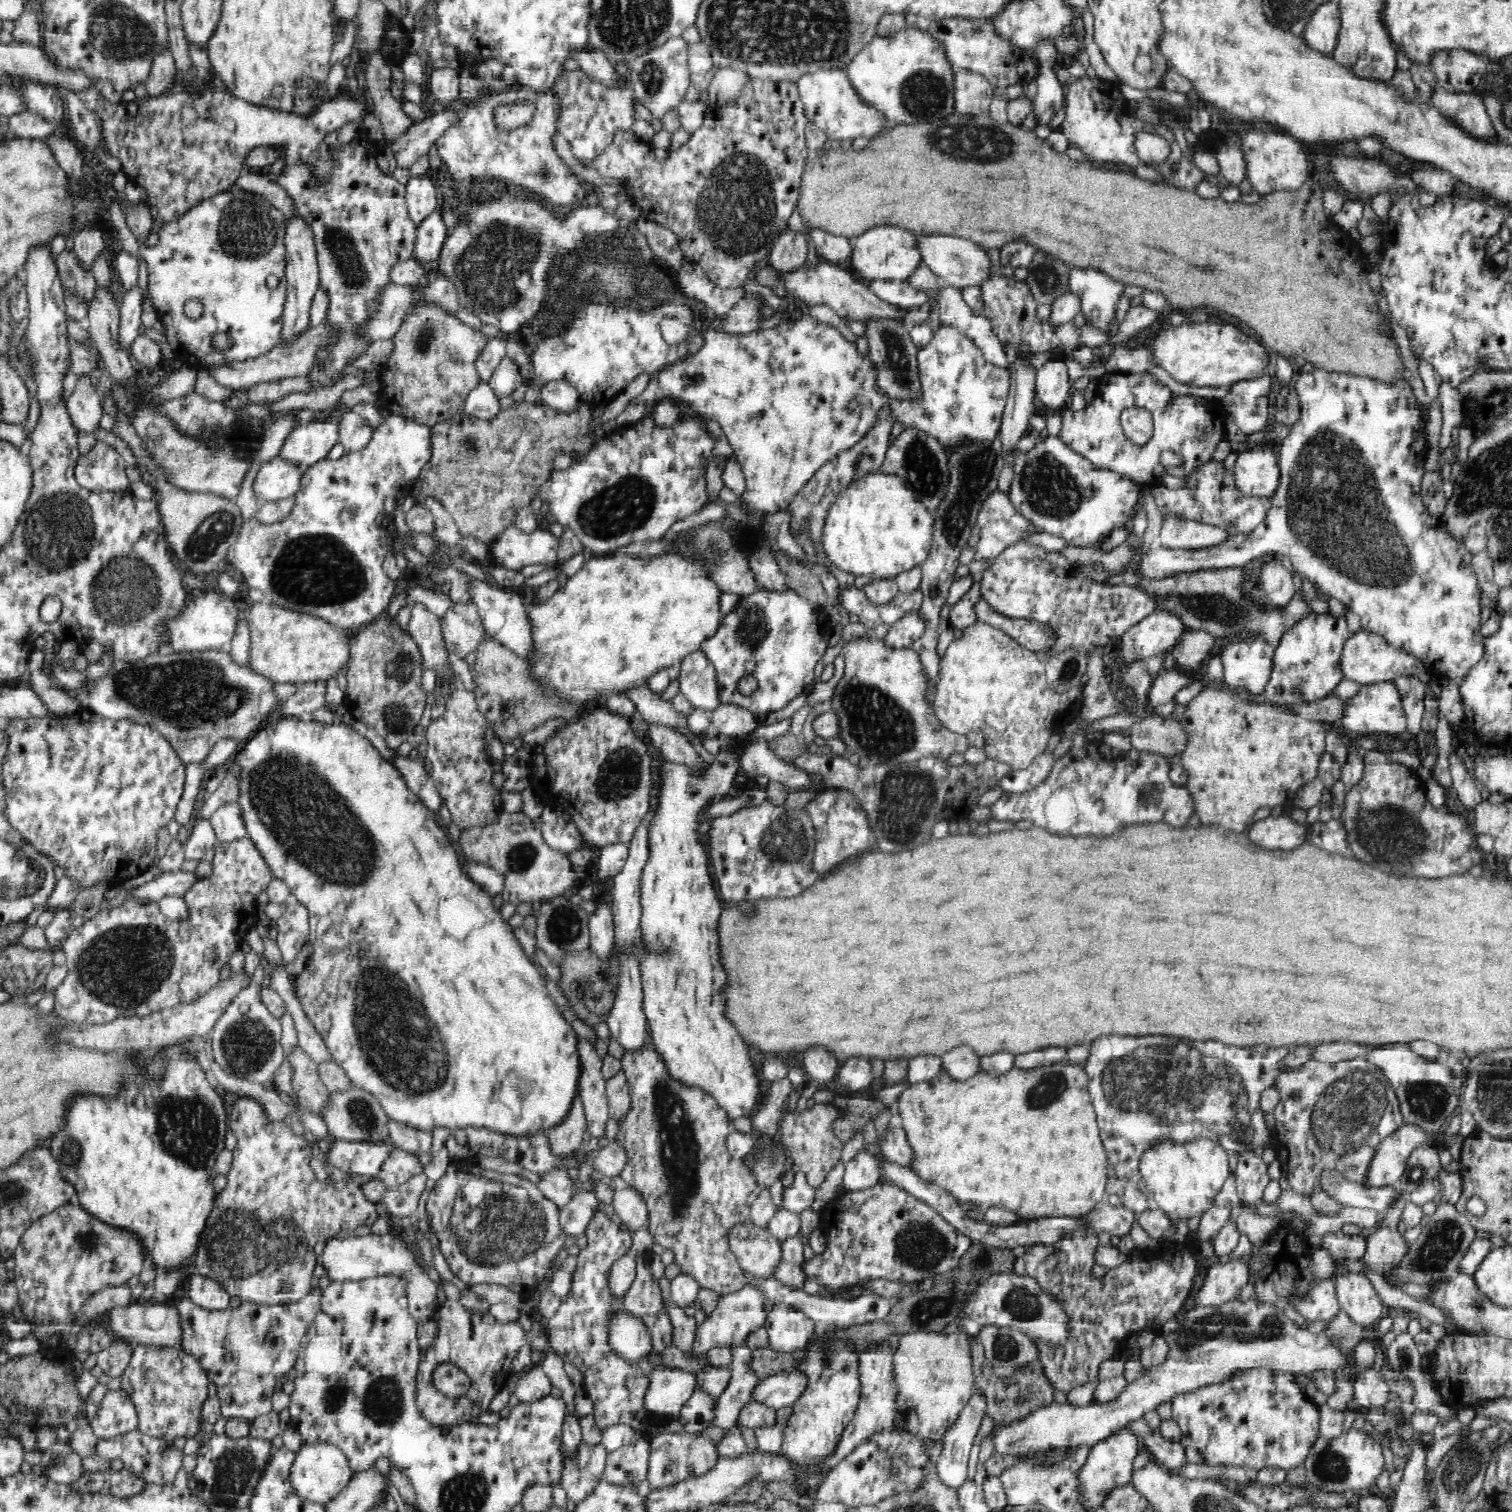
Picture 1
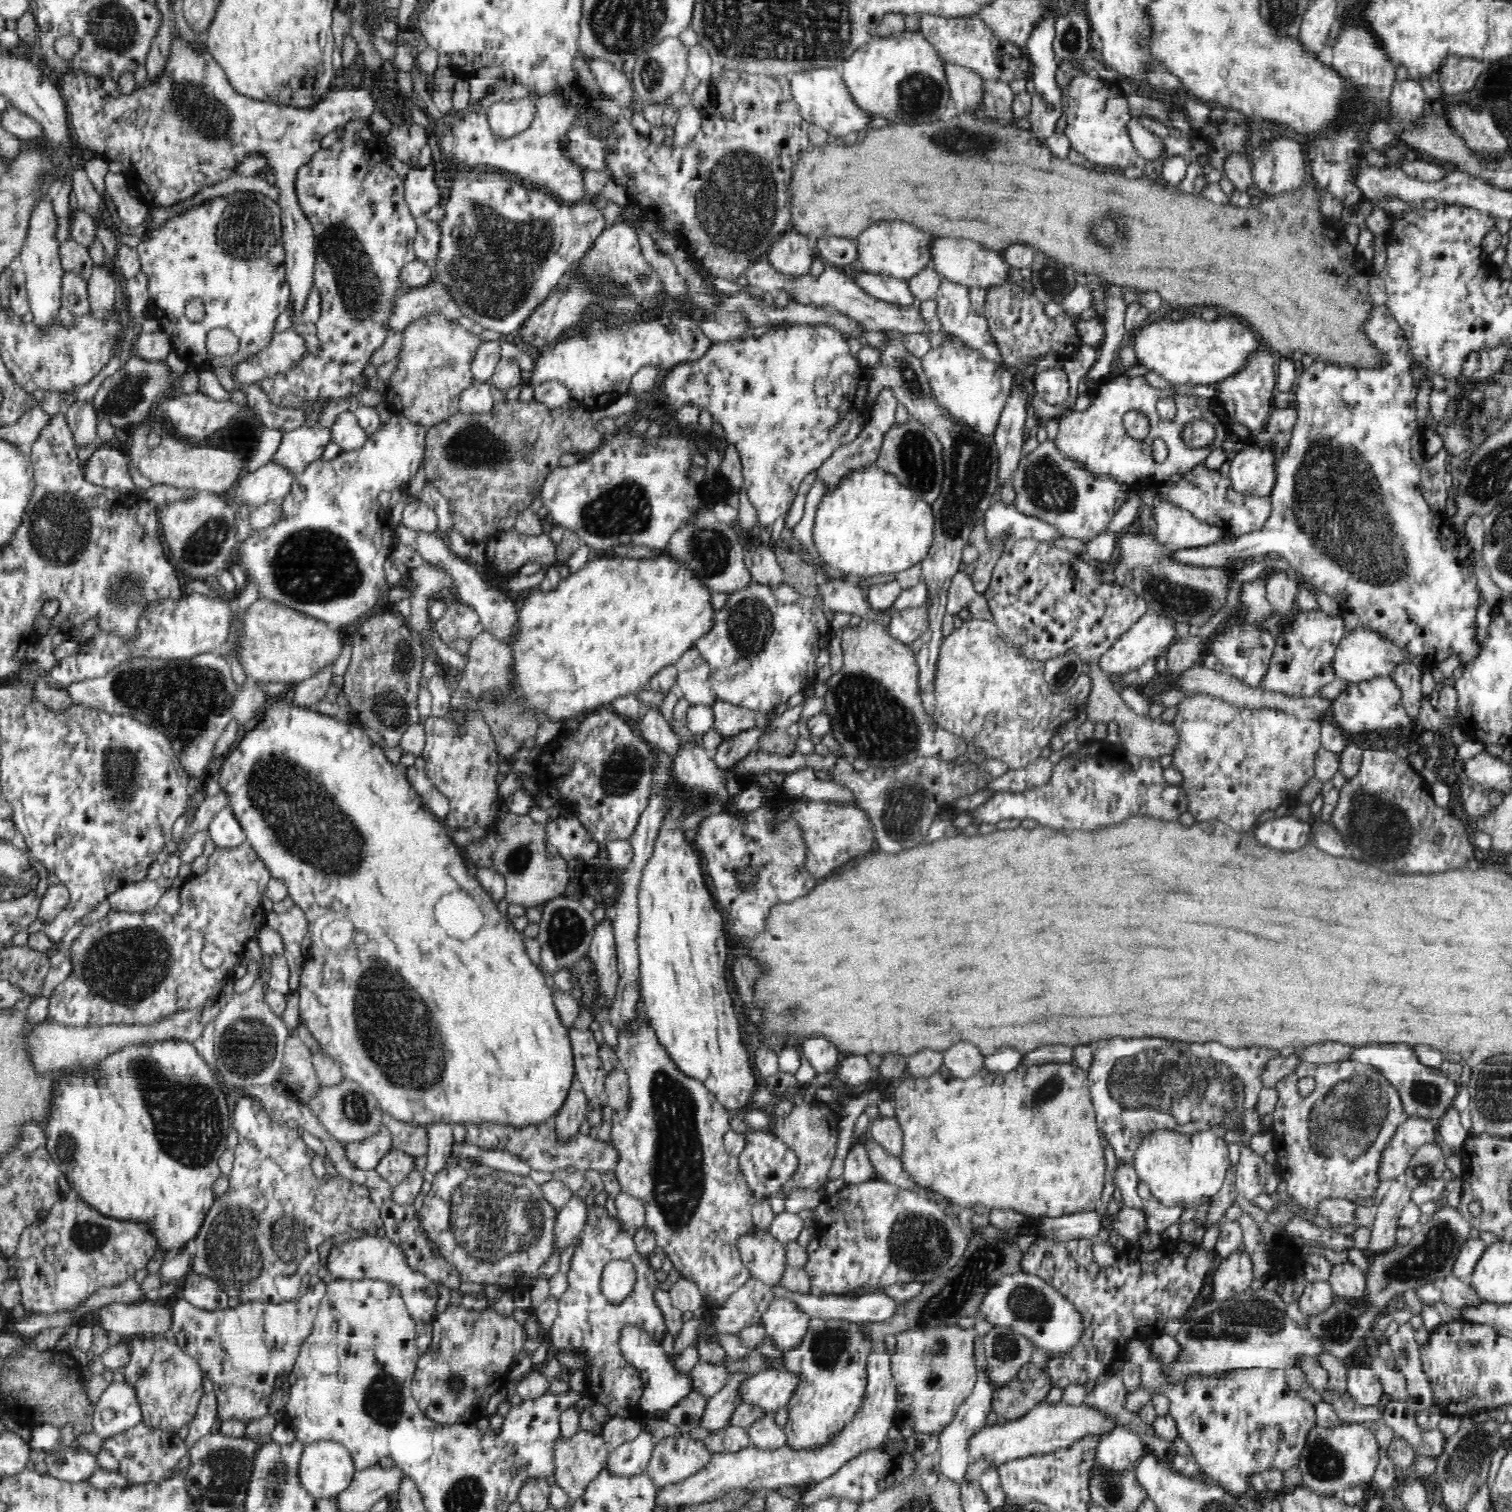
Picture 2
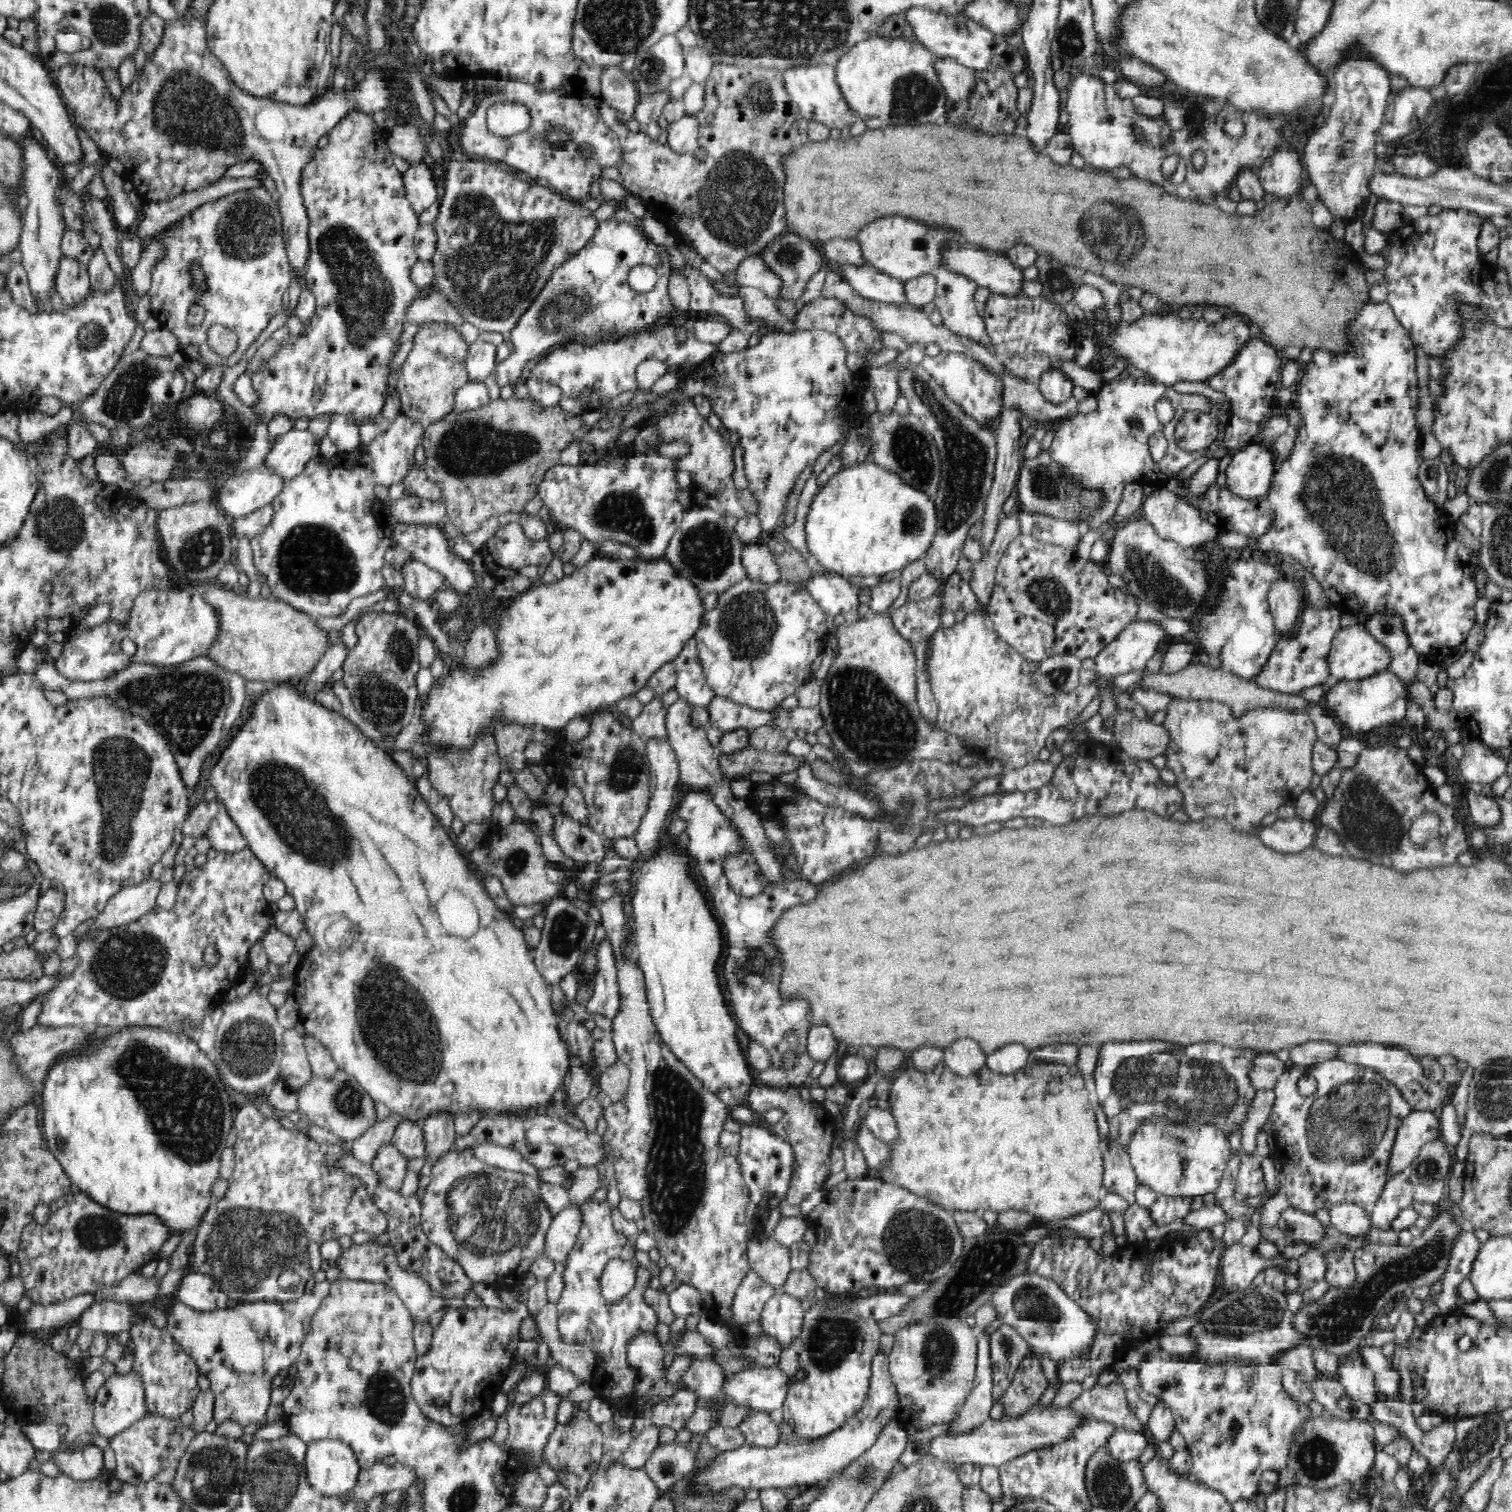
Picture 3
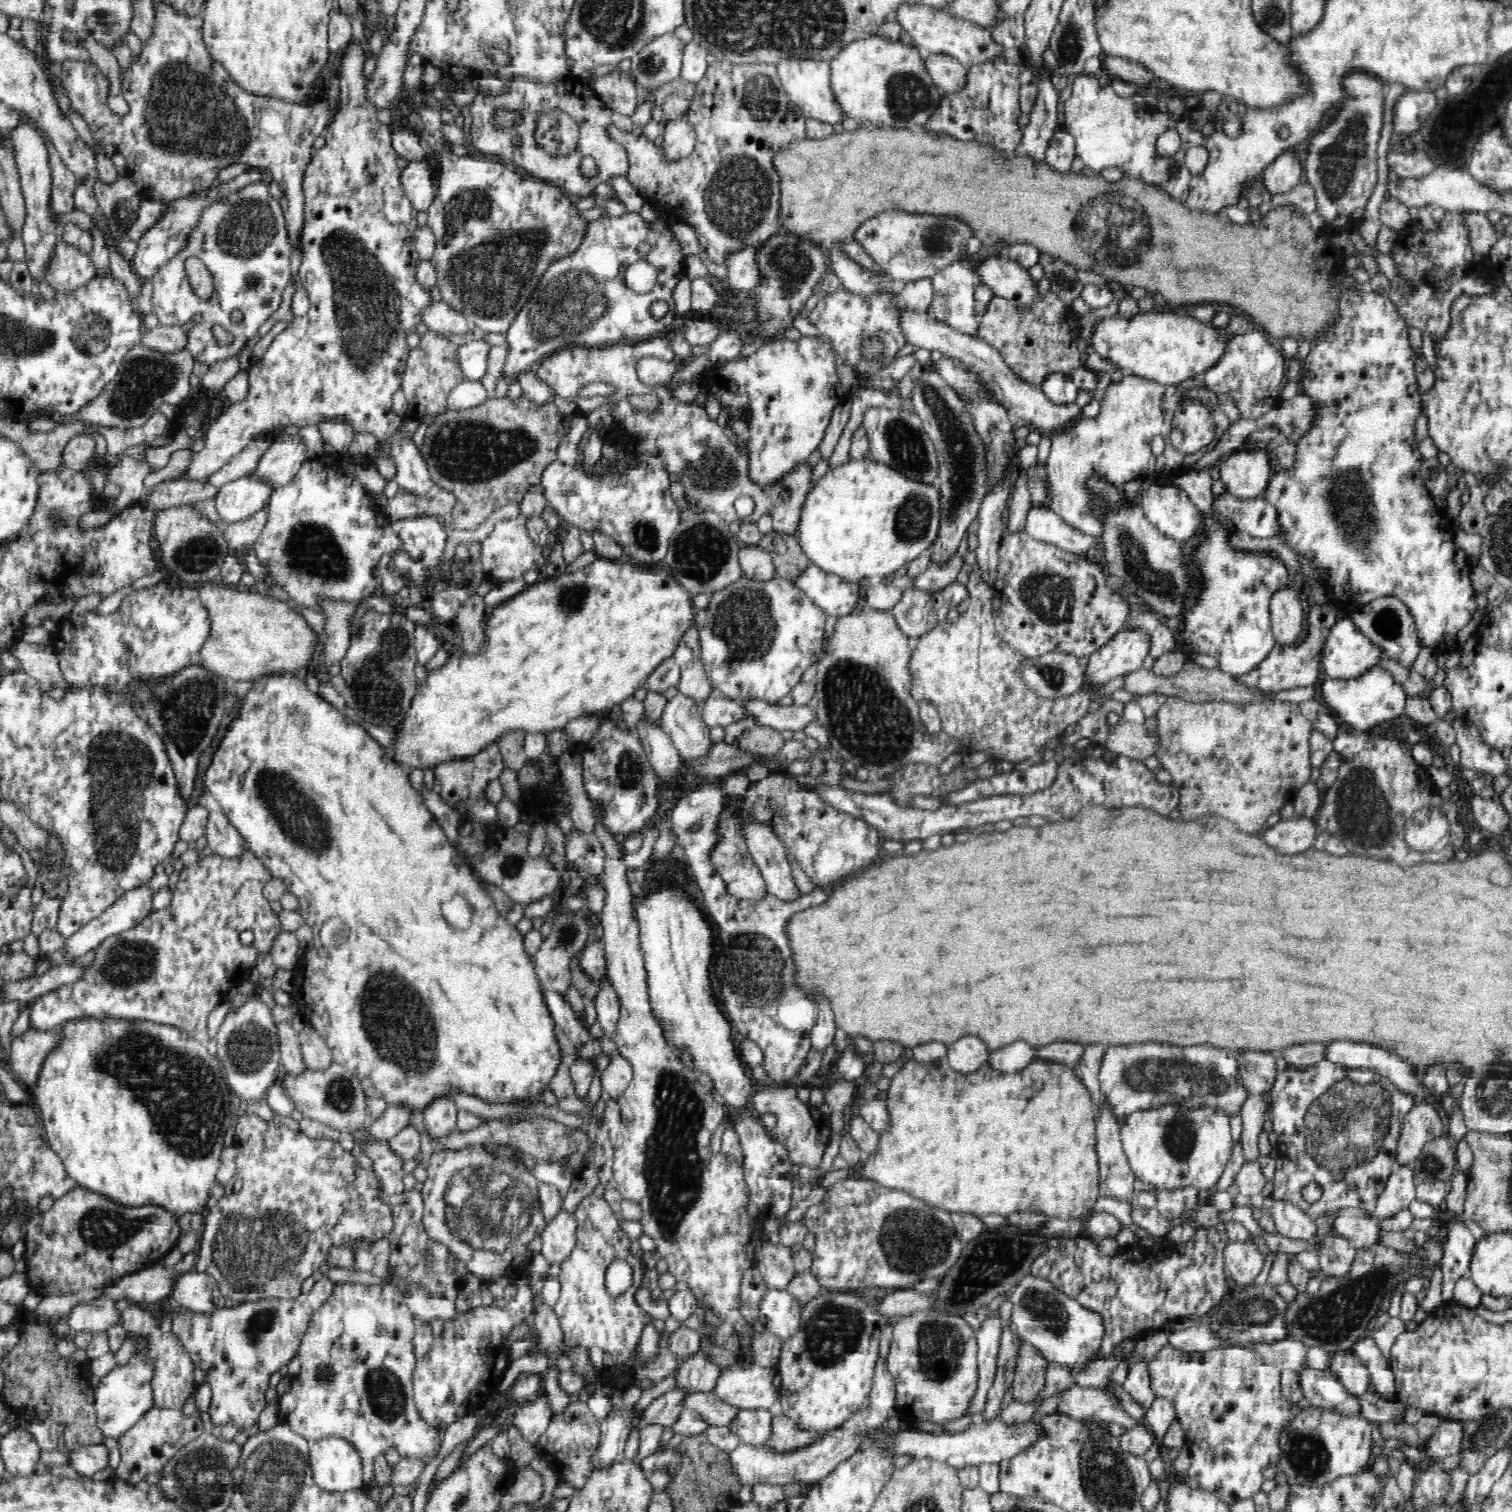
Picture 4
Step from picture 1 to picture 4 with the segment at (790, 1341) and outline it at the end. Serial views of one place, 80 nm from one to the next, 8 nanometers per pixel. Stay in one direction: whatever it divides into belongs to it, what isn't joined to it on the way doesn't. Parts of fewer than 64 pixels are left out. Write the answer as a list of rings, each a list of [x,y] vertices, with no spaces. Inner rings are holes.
[[[766,1289],[759,1302],[758,1322],[765,1331],[776,1334],[784,1342],[798,1331],[800,1309],[800,1304],[787,1289]]]

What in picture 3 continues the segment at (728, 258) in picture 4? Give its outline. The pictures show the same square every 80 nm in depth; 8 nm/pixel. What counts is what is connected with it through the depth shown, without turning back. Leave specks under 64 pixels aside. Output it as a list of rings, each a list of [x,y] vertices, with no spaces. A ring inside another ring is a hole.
[[[752,254],[742,258],[730,280],[738,287],[749,286],[759,289],[768,295],[768,299],[774,300],[778,296],[778,276],[766,268],[760,255]]]

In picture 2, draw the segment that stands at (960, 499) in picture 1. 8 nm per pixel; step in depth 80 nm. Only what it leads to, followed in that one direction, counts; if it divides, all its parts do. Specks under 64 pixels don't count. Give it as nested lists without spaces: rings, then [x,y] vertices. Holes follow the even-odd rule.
[[[887,334],[889,341],[880,348],[880,361],[871,371],[871,381],[867,390],[867,407],[874,408],[877,394],[882,387],[890,385],[898,402],[906,406],[910,417],[918,419],[942,445],[944,478],[939,497],[933,502],[935,525],[933,541],[928,554],[921,560],[922,576],[928,583],[928,632],[910,643],[918,667],[918,690],[922,707],[930,716],[935,712],[934,692],[935,660],[942,640],[942,618],[946,614],[947,594],[954,574],[962,560],[962,550],[968,544],[968,535],[976,524],[983,522],[986,512],[991,508],[994,493],[997,490],[999,452],[993,433],[980,433],[950,413],[948,407],[940,405],[938,397],[932,391],[932,383],[927,378],[921,362],[908,354],[904,336]]]

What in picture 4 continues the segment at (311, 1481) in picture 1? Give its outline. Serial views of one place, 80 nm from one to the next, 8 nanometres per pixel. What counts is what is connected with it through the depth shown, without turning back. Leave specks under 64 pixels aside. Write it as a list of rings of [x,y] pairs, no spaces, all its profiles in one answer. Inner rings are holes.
[[[342,1437],[311,1441],[309,1463],[316,1484],[330,1492],[348,1492],[364,1485],[364,1466],[358,1449]]]

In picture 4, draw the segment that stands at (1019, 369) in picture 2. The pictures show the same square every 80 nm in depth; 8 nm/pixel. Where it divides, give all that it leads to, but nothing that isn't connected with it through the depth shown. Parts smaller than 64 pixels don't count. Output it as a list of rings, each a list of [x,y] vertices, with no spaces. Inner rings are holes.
[[[1052,291],[1033,307],[1020,307],[1016,302],[995,297],[987,312],[978,317],[976,336],[1000,351],[1012,371],[1025,382],[1042,385],[1051,374],[1070,375],[1084,367],[1078,350],[1080,325],[1078,317]]]

